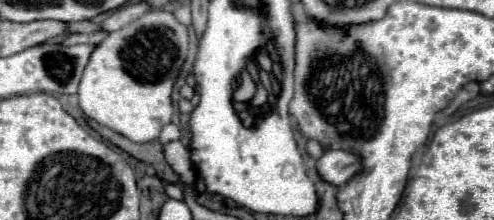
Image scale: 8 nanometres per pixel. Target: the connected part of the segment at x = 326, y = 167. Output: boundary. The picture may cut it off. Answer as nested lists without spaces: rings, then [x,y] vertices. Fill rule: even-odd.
[[[325,151],[315,167],[319,177],[333,187],[343,187],[361,169],[359,159],[353,153],[343,151]]]

